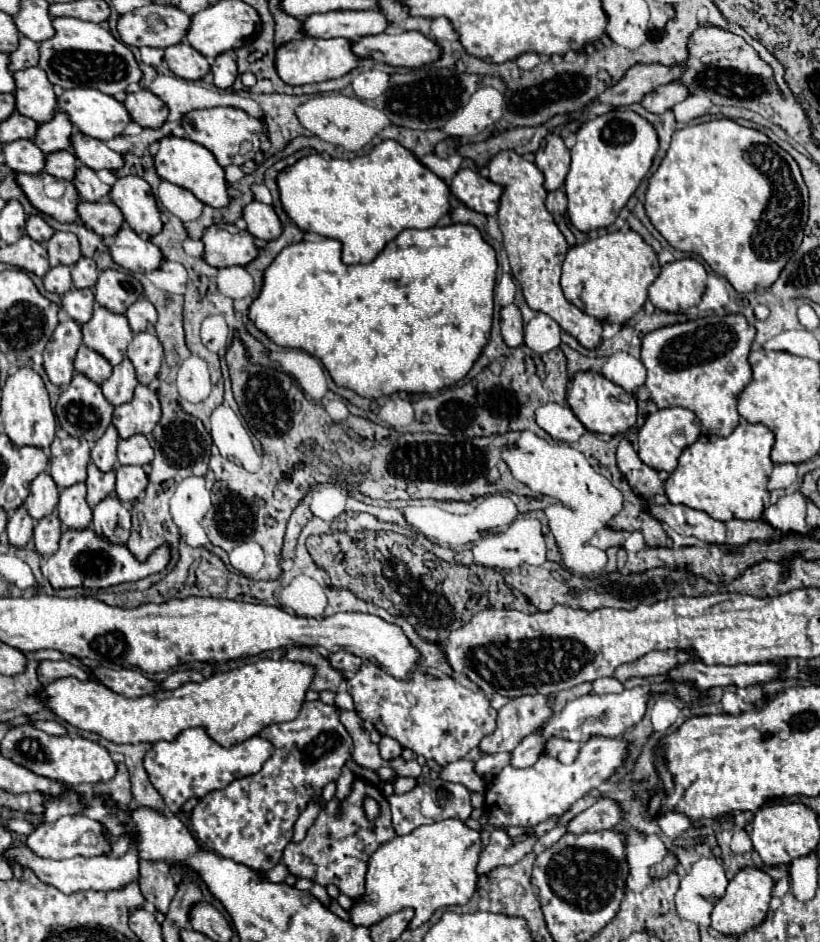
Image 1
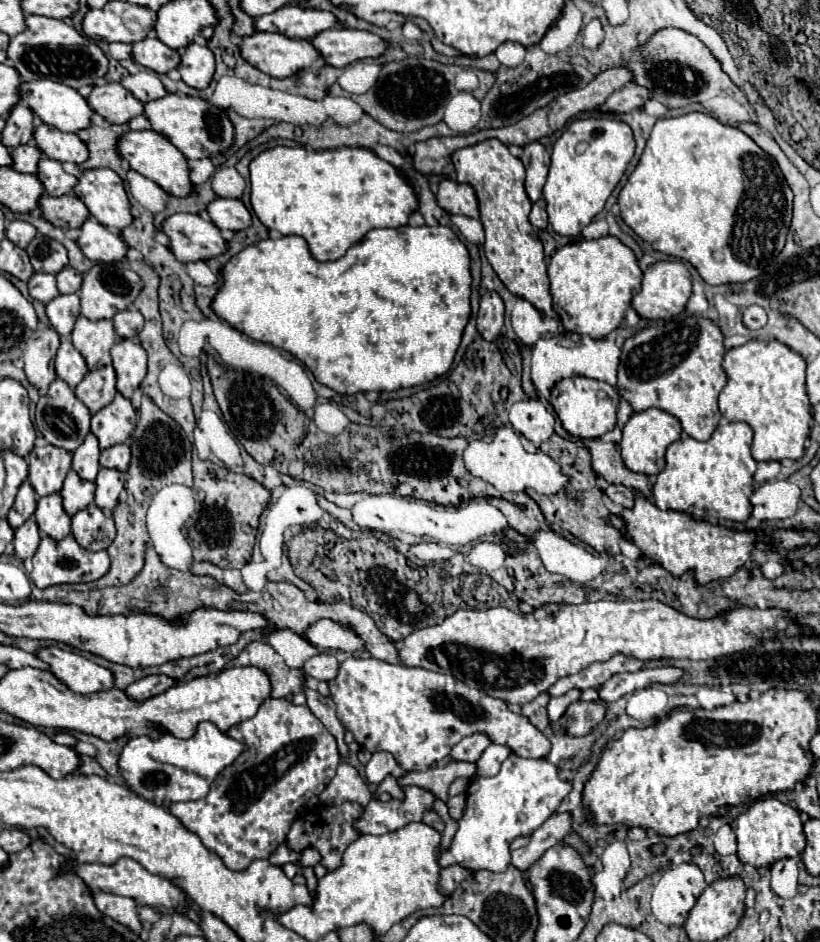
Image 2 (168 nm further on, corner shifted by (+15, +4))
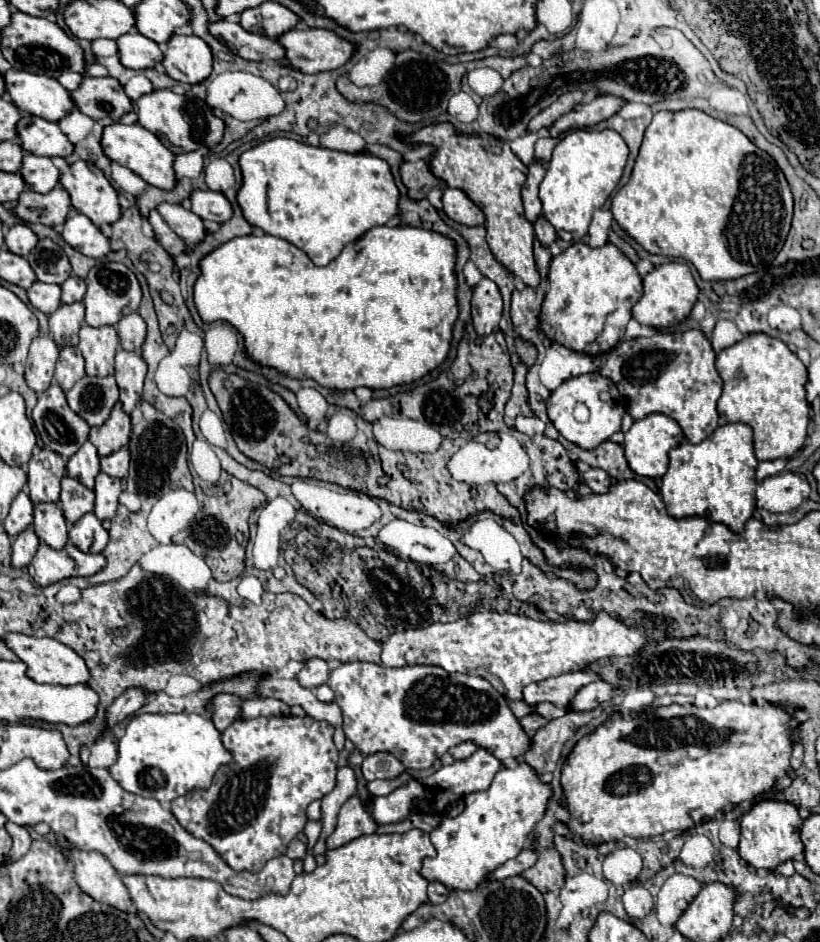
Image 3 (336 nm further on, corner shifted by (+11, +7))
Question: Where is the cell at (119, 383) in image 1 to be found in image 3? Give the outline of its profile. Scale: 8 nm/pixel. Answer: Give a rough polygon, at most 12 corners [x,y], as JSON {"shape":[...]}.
{"shape":[[84,375],[68,405],[90,427],[102,425],[118,401],[114,375]]}

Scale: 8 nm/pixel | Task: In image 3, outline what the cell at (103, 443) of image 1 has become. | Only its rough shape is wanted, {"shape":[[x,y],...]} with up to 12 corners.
{"shape":[[90,441],[70,457],[70,477],[92,489],[100,457]]}

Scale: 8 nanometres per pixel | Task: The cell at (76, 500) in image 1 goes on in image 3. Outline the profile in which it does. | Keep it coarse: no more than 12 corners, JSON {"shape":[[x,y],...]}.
{"shape":[[36,503],[34,531],[54,549],[68,541],[56,503]]}

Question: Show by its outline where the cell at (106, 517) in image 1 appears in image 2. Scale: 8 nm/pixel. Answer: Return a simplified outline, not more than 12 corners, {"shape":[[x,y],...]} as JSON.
{"shape":[[96,504],[72,516],[72,536],[86,550],[106,550],[116,536]]}

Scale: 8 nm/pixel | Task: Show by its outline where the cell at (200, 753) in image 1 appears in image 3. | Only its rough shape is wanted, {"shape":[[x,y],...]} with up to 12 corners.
{"shape":[[136,715],[110,775],[170,803],[232,753],[204,715]]}

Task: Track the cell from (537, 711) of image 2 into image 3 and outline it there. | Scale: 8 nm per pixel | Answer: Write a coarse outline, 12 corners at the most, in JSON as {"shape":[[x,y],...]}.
{"shape":[[508,701],[518,719],[534,713],[526,701]]}

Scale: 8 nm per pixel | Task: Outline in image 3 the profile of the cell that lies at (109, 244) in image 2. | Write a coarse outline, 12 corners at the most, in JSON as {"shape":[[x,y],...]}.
{"shape":[[80,211],[68,215],[66,243],[94,259],[112,251],[110,239]]}

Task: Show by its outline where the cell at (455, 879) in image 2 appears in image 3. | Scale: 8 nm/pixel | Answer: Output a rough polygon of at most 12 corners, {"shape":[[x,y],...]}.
{"shape":[[440,881],[428,885],[430,903],[444,903],[450,887]]}

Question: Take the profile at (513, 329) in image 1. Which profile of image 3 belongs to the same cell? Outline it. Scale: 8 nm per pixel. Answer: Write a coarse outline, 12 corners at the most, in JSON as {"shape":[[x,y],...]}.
{"shape":[[490,279],[472,295],[478,335],[490,335],[502,319],[502,295]]}

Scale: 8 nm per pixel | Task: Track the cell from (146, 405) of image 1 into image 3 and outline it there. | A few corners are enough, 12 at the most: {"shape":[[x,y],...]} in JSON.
{"shape":[[118,401],[104,425],[90,429],[98,455],[128,445],[132,423]]}

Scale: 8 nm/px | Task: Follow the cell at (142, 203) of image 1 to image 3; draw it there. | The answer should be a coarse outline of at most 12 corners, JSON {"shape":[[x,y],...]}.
{"shape":[[72,163],[60,185],[96,225],[120,219],[118,191],[94,163]]}

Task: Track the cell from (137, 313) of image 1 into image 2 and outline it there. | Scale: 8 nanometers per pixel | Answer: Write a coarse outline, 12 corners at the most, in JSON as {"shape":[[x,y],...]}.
{"shape":[[136,308],[118,312],[114,330],[120,338],[134,338],[144,316]]}

